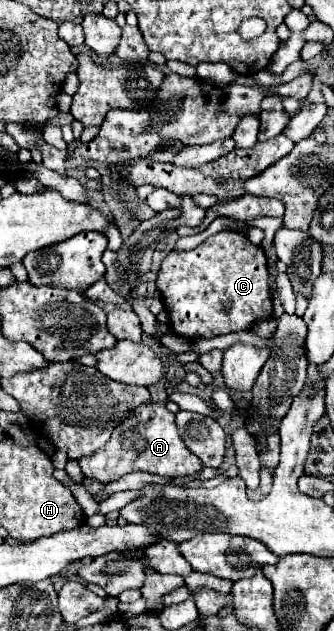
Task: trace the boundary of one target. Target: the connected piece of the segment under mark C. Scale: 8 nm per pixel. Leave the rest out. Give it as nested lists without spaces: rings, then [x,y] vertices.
[[[221,231],[191,251],[171,251],[161,263],[157,277],[157,291],[161,293],[165,311],[169,315],[169,329],[173,335],[189,341],[209,339],[233,331],[251,329],[257,321],[273,317],[273,297],[269,291],[269,271],[265,251],[253,245],[241,231]]]

